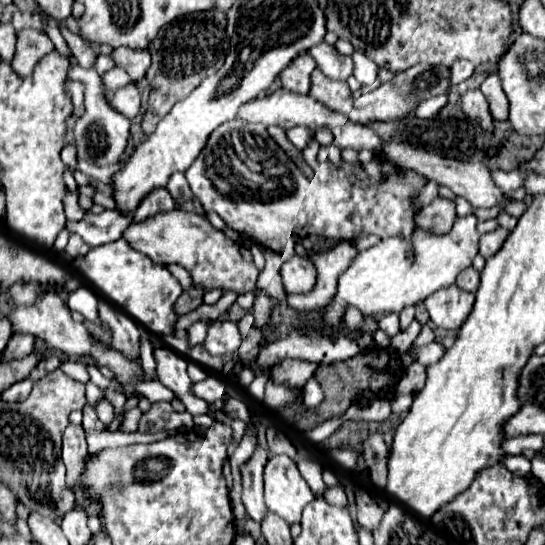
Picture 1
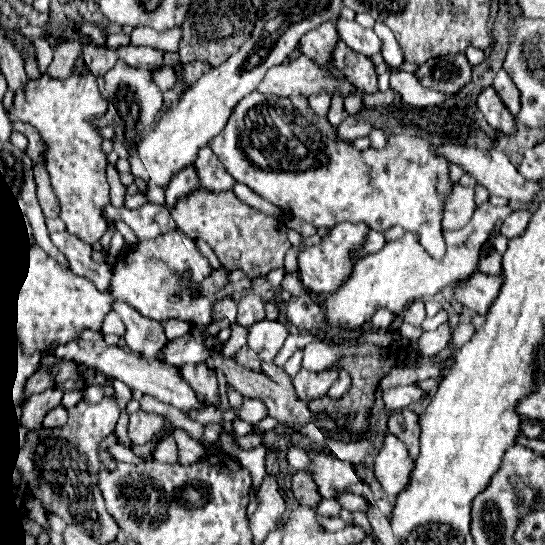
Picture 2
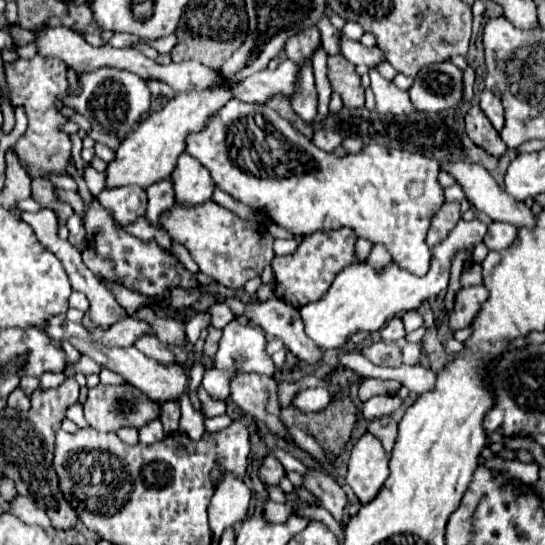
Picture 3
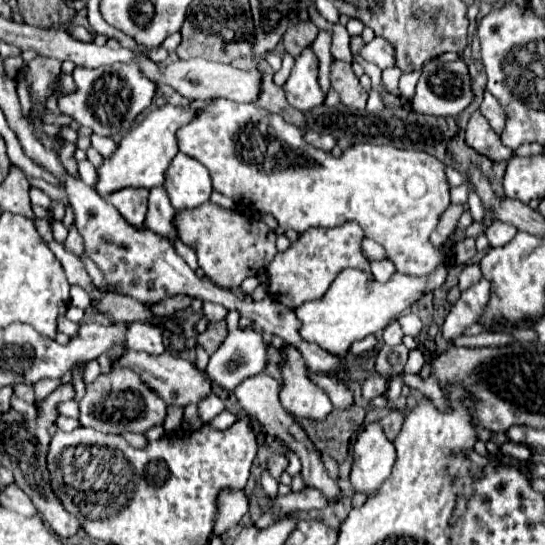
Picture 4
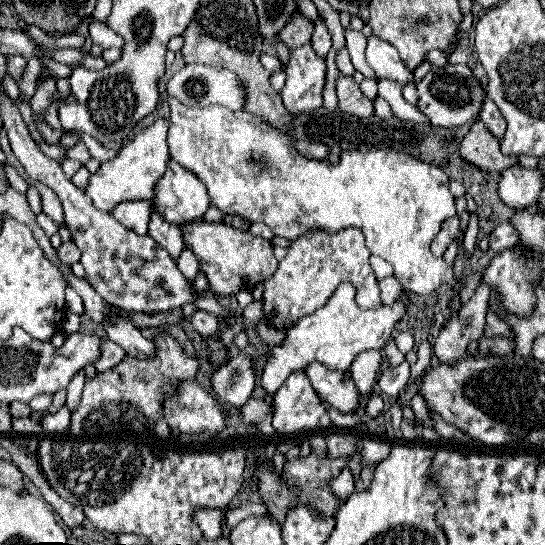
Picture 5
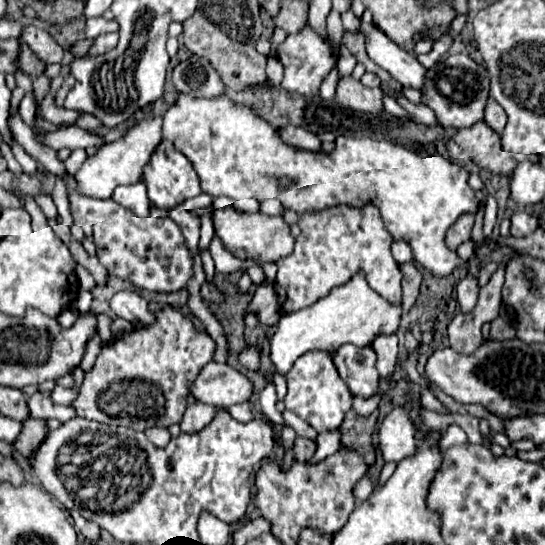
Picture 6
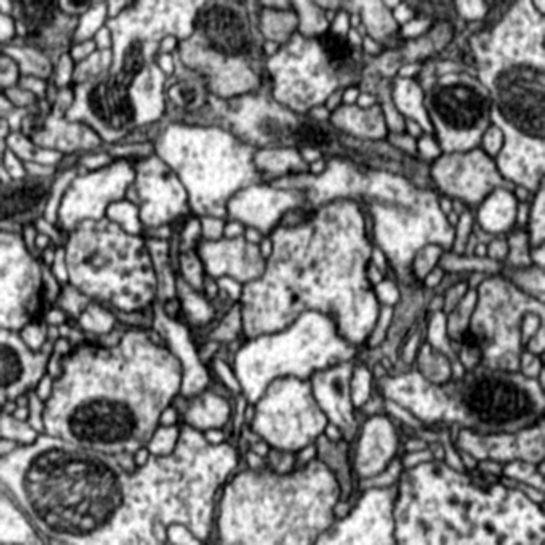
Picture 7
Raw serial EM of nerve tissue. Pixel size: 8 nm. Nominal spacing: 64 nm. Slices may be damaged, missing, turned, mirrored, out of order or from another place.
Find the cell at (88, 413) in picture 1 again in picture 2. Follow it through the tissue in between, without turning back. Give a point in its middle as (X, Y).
(121, 426)

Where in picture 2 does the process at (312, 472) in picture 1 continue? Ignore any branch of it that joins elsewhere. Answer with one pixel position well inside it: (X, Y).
(329, 508)

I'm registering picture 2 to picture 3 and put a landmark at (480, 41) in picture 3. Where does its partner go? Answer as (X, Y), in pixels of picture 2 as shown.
(492, 26)

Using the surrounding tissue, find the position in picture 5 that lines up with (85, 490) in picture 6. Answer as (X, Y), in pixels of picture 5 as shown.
(74, 483)

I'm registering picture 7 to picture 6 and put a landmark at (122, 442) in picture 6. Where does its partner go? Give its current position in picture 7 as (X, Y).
(92, 462)

